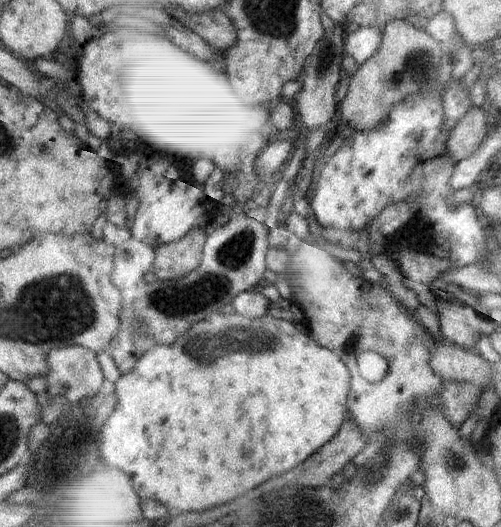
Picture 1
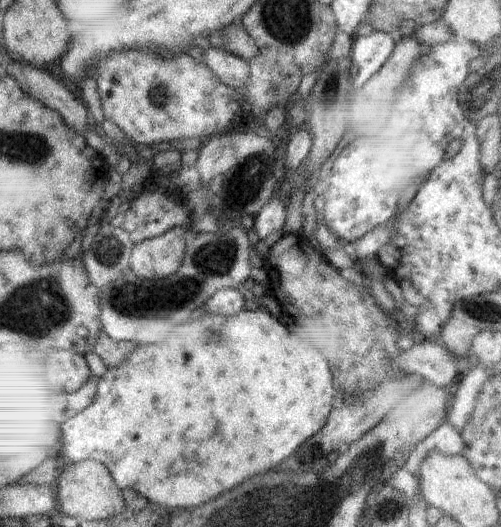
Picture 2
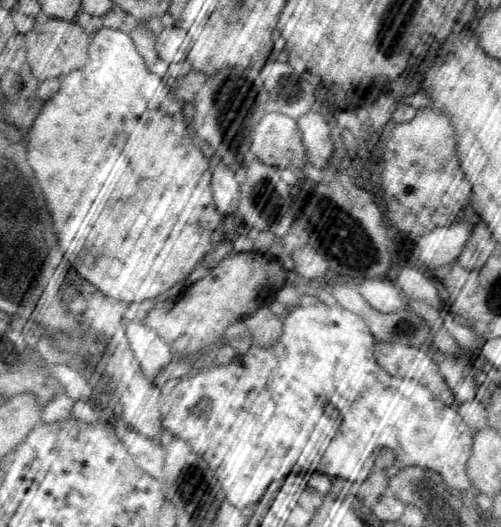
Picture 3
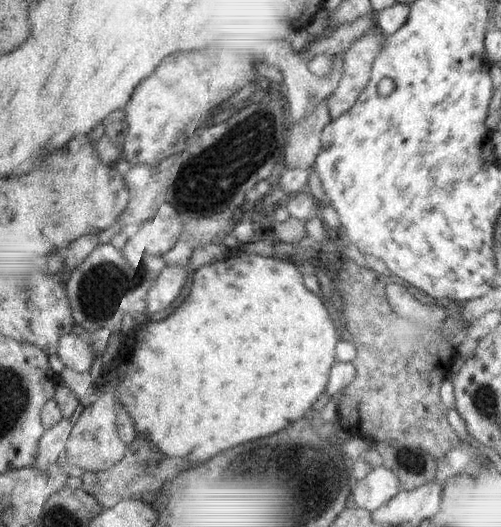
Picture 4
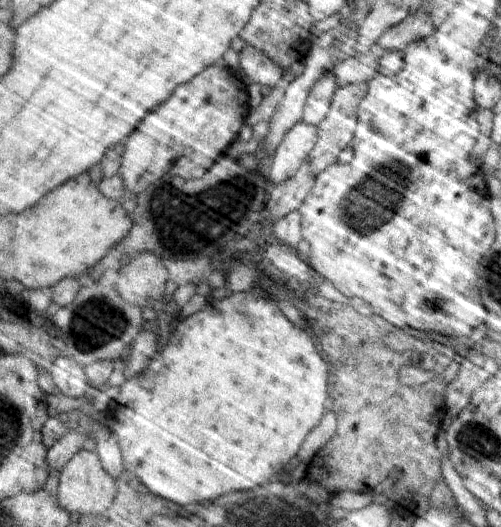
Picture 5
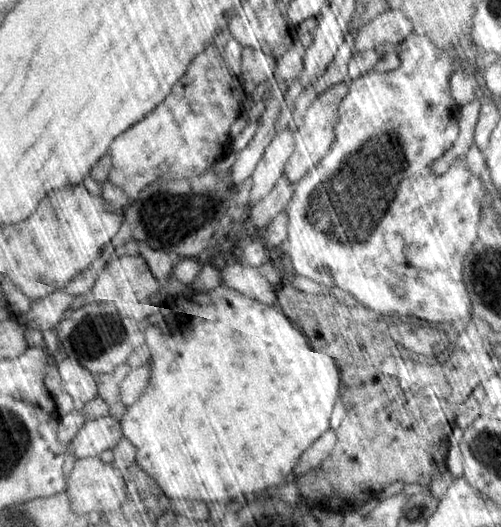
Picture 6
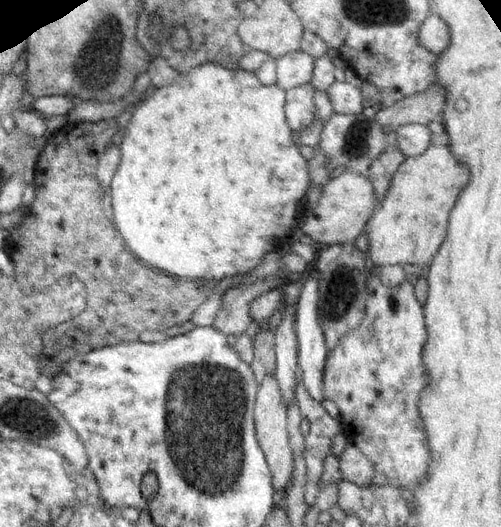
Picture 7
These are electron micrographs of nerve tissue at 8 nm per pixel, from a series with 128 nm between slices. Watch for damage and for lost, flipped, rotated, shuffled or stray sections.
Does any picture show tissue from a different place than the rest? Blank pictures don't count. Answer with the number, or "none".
none

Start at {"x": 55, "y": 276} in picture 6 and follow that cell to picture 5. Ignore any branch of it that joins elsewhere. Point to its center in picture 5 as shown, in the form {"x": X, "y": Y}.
{"x": 71, "y": 230}

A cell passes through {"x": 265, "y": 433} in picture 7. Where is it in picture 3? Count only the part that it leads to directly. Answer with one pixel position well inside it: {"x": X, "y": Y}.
{"x": 407, "y": 362}

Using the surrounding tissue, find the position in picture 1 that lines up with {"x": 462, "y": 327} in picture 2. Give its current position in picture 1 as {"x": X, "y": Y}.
{"x": 475, "y": 332}

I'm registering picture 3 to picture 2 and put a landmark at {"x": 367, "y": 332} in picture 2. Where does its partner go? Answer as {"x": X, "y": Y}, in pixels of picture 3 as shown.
{"x": 184, "y": 345}

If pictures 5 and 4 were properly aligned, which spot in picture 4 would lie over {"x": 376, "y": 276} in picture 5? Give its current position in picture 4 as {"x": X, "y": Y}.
{"x": 385, "y": 231}

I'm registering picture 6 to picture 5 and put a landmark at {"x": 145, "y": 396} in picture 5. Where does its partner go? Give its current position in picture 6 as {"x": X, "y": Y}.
{"x": 155, "y": 399}

